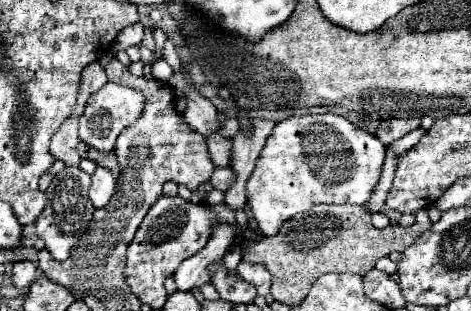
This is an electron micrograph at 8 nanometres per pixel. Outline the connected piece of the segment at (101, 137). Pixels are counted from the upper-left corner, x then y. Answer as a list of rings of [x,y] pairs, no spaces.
[[[105,83],[95,95],[91,95],[91,101],[87,103],[79,119],[79,139],[101,153],[109,153],[113,151],[117,135],[123,131],[123,127],[131,125],[141,115],[143,107],[145,107],[145,95],[141,95],[141,91],[117,83]]]

